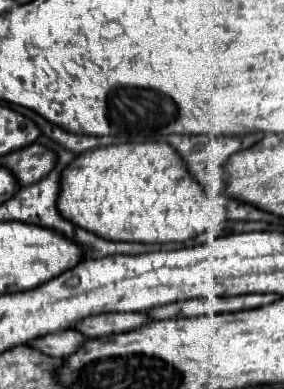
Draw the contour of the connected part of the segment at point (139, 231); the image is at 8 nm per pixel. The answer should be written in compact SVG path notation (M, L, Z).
M125 142L87 150L63 170L61 196L57 208L73 224L95 232L107 240L123 242L185 242L207 230L219 230L227 224L227 202L223 194L207 192L201 182L185 168L185 162L167 142Z

